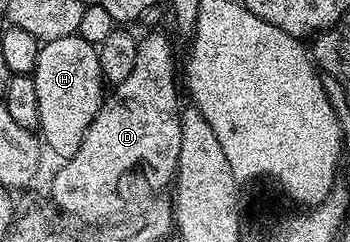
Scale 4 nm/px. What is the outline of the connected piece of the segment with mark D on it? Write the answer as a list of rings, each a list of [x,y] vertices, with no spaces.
[[[152,33],[148,38],[143,38],[138,47],[138,59],[134,59],[134,71],[130,71],[130,75],[126,75],[126,79],[122,79],[122,83],[115,86],[107,94],[106,100],[100,106],[98,115],[90,123],[90,127],[86,131],[86,135],[82,139],[82,147],[78,147],[78,151],[74,151],[72,157],[67,158],[63,162],[64,165],[52,177],[52,197],[56,200],[56,205],[60,209],[65,209],[68,213],[73,213],[76,217],[112,217],[114,213],[114,199],[108,194],[108,189],[112,189],[112,181],[116,181],[116,177],[120,177],[120,173],[124,173],[124,169],[128,169],[128,165],[136,165],[136,161],[148,161],[148,165],[156,165],[156,169],[176,169],[179,163],[179,149],[182,147],[182,123],[180,122],[182,102],[180,103],[180,93],[182,97],[182,89],[176,86],[176,57],[172,54],[172,45],[160,33]]]

